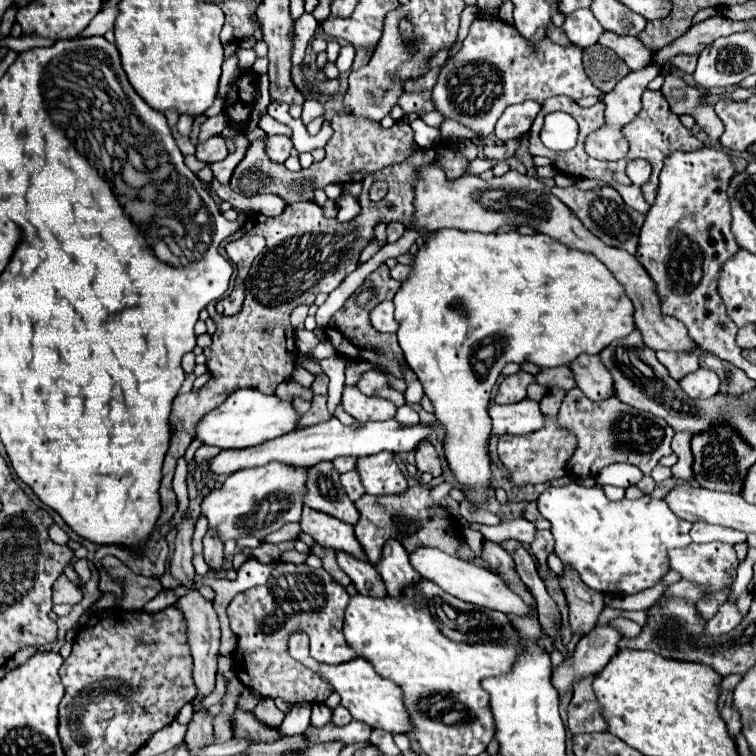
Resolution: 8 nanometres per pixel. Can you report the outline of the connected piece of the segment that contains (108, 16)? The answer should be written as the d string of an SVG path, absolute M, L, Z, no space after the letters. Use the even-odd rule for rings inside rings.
M117 6L103 8L103 10L91 20L91 24L83 30L81 36L103 36L109 28L113 28L115 18L117 18Z

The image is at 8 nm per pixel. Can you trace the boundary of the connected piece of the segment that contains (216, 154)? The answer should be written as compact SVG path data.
M217 134L217 136L211 136L207 138L205 142L199 142L197 144L197 152L195 156L207 164L211 162L217 162L217 160L225 160L227 158L227 138L223 134Z

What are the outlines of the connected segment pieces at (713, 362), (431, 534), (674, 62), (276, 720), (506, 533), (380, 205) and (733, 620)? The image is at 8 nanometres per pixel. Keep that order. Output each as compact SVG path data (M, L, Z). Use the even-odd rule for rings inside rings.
M705 354L705 366L703 368L709 368L719 376L719 380L721 380L719 394L741 396L743 392L751 392L755 388L755 382L749 380L743 370L739 370L731 362L719 360L719 356L715 356L715 354Z
M411 486L405 492L395 494L395 496L389 496L389 494L387 496L363 494L355 502L355 508L359 510L359 520L355 524L355 536L357 536L359 544L363 546L363 552L365 552L367 560L371 564L375 564L375 560L379 560L381 546L389 538L395 538L399 534L399 528L401 528L401 542L405 544L407 552L413 550L419 544L427 544L427 546L439 548L447 554L455 554L455 544L457 544L455 532L459 532L459 528L451 520L445 522L445 518L429 518L427 508L433 506L433 504L439 504L439 502L431 500L429 490L423 488L423 486Z
M675 56L669 60L671 66L679 68L685 74L693 74L695 72L695 64L697 64L697 56Z
M270 698L261 699L252 712L263 724L274 728L279 727L285 718L285 714L276 707L274 700Z
M515 518L515 520L501 520L499 526L479 526L479 530L483 532L483 536L487 536L489 540L519 540L523 544L531 544L537 528L533 522L525 520L525 518Z
M441 140L435 148L429 150L419 150L409 162L393 164L389 168L377 170L375 174L367 176L363 180L363 196L359 196L361 204L361 214L347 224L337 222L335 218L325 218L321 208L315 202L295 202L287 204L285 210L275 216L267 218L263 214L255 214L255 230L253 234L265 236L267 246L265 250L255 258L249 276L245 280L245 300L243 308L239 314L233 316L223 316L215 310L215 304L207 306L209 316L217 324L217 332L213 334L213 344L203 350L205 354L205 366L211 372L211 380L199 390L199 392L189 392L183 394L185 400L173 400L171 416L169 416L169 428L171 428L171 442L169 450L165 454L165 464L163 464L163 480L159 486L159 496L161 496L161 516L149 534L149 538L133 548L133 546L101 546L94 557L94 564L100 573L99 588L102 594L111 592L117 596L117 605L121 604L123 594L118 584L105 576L105 570L101 568L100 560L107 556L114 556L119 559L135 574L143 576L153 576L159 578L165 572L165 560L167 560L167 542L159 534L159 526L167 520L173 518L177 510L177 500L175 492L171 488L173 472L177 460L185 454L189 442L193 440L191 436L191 424L203 416L203 412L209 412L211 408L217 408L223 404L223 400L241 388L253 388L265 394L273 394L275 388L281 382L291 380L291 372L295 368L297 360L297 348L295 348L295 338L293 338L293 326L289 322L289 316L293 308L299 304L311 306L315 296L319 292L333 292L345 276L349 276L357 264L363 248L373 240L373 226L383 220L383 222L401 222L409 226L413 222L415 214L415 176L423 166L439 166L445 170L445 176L449 180L455 180L463 176L467 168L467 160L459 154L455 154L445 140ZM383 180L389 184L389 192L383 200L373 202L369 198L369 188L373 182Z
M723 604L717 614L705 624L705 636L718 639L722 634L728 634L734 628L739 626L741 614L735 604Z

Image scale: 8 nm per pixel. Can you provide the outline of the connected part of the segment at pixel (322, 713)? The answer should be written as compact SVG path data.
M313 704L313 716L311 716L311 726L315 728L323 728L331 718L331 708L327 708L325 704Z

